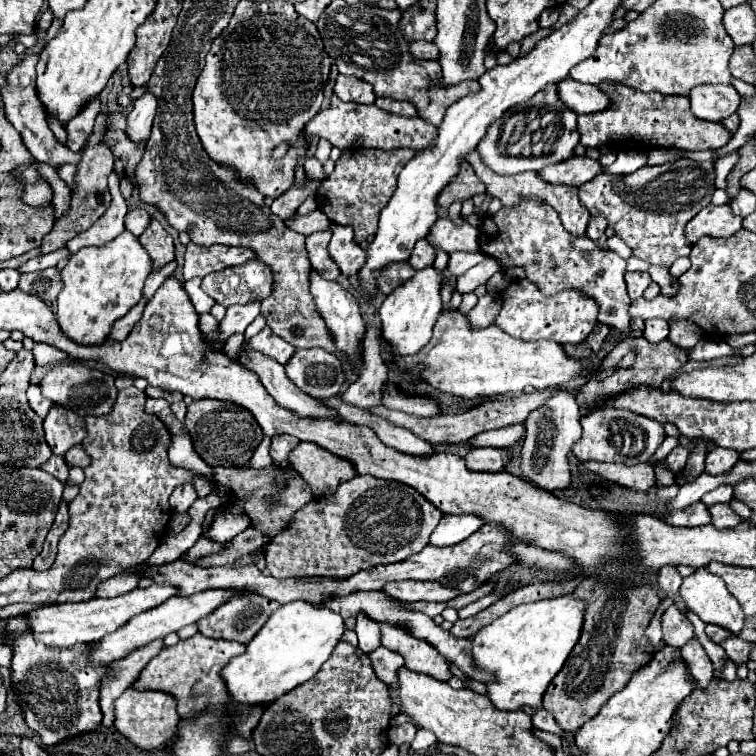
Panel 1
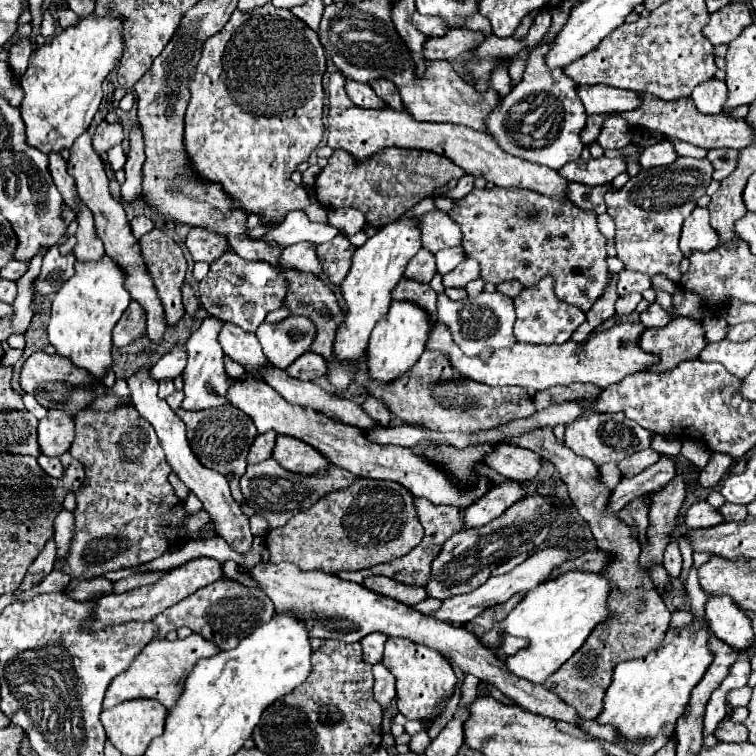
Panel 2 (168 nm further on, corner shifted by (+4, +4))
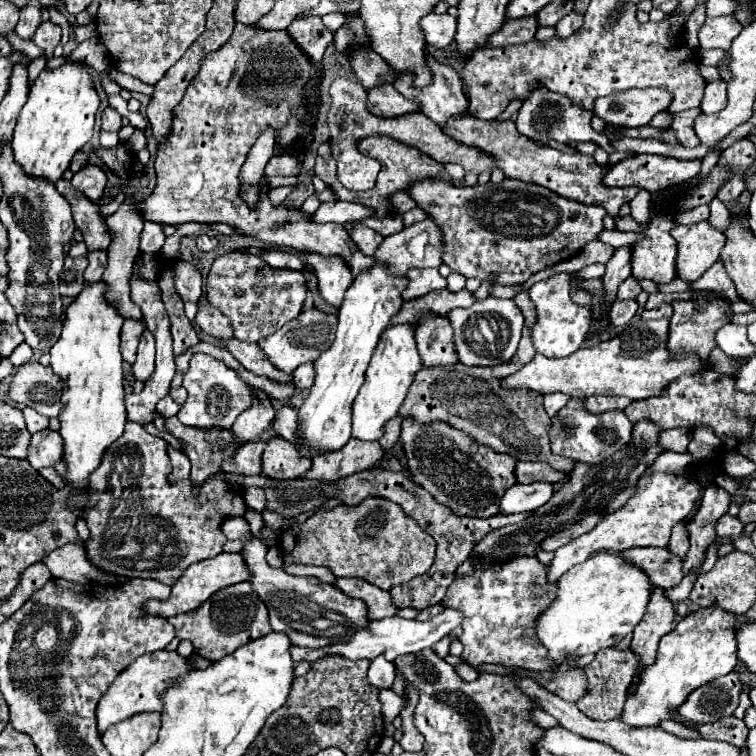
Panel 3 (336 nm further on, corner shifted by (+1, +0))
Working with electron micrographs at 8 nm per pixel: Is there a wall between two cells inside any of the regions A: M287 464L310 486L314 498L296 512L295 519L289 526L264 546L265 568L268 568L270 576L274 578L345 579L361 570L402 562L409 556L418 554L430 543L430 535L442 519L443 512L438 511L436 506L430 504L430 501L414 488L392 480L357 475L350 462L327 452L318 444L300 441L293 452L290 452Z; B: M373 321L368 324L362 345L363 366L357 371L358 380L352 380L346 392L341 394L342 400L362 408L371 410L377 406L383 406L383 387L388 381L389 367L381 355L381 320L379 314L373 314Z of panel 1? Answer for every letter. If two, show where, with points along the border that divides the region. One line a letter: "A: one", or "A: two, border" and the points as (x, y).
A: two, border (356, 475), (344, 481), (330, 495), (314, 497)
B: one

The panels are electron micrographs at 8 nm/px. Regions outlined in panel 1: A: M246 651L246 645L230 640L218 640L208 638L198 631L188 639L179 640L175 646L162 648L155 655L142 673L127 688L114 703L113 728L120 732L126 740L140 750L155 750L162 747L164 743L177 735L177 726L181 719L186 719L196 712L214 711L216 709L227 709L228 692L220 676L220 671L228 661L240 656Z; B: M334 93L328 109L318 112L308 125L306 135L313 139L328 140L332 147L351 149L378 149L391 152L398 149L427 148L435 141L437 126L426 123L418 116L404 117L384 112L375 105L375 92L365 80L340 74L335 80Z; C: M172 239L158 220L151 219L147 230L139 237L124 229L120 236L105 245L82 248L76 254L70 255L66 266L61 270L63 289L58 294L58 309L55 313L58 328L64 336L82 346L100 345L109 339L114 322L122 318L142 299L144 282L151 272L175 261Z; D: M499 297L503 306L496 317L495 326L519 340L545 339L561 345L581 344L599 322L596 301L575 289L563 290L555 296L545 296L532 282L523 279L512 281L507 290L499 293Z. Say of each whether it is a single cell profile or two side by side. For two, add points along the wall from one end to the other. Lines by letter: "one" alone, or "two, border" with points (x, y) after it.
A: two, border (131, 687), (138, 690), (154, 689), (168, 693), (175, 699), (175, 710), (180, 719)
B: two, border (333, 94), (343, 101), (374, 104)
C: two, border (138, 237), (137, 239), (147, 253), (153, 269)
D: one

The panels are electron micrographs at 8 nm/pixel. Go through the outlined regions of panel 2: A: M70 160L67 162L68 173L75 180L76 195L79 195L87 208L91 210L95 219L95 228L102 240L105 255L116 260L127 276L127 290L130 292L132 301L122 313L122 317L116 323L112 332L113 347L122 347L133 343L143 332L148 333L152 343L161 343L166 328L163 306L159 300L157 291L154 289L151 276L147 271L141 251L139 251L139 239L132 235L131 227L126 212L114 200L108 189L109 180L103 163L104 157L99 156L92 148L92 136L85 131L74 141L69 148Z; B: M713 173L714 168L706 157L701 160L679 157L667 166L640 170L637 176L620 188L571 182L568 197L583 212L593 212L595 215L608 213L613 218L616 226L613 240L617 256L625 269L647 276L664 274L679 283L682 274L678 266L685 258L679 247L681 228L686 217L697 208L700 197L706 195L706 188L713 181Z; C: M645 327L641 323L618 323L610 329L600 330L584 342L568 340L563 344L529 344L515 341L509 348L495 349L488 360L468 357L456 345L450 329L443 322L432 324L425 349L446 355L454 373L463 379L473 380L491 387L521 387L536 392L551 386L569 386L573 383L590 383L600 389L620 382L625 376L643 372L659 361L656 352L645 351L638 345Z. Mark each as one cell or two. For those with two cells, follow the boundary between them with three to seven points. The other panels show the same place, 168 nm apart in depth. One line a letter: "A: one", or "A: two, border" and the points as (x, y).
A: two, border (132, 301), (134, 299), (145, 312), (145, 331)
B: two, border (608, 186), (603, 193), (607, 212)
C: one

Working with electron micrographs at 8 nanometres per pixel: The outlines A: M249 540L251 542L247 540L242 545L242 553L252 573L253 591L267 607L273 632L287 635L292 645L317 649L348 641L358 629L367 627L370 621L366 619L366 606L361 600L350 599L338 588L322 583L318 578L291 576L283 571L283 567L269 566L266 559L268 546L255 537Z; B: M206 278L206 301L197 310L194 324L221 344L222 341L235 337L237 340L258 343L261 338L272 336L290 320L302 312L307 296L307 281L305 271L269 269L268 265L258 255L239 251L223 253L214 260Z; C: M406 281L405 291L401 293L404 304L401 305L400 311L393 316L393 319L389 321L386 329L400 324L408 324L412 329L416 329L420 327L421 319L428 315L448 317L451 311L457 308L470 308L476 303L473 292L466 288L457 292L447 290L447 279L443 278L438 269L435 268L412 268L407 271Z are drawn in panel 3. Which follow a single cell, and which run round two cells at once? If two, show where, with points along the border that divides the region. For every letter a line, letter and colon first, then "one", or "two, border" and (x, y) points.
A: one
B: two, border (207, 303), (211, 303), (227, 318), (231, 325), (233, 336)
C: two, border (446, 289), (432, 290), (404, 301)

